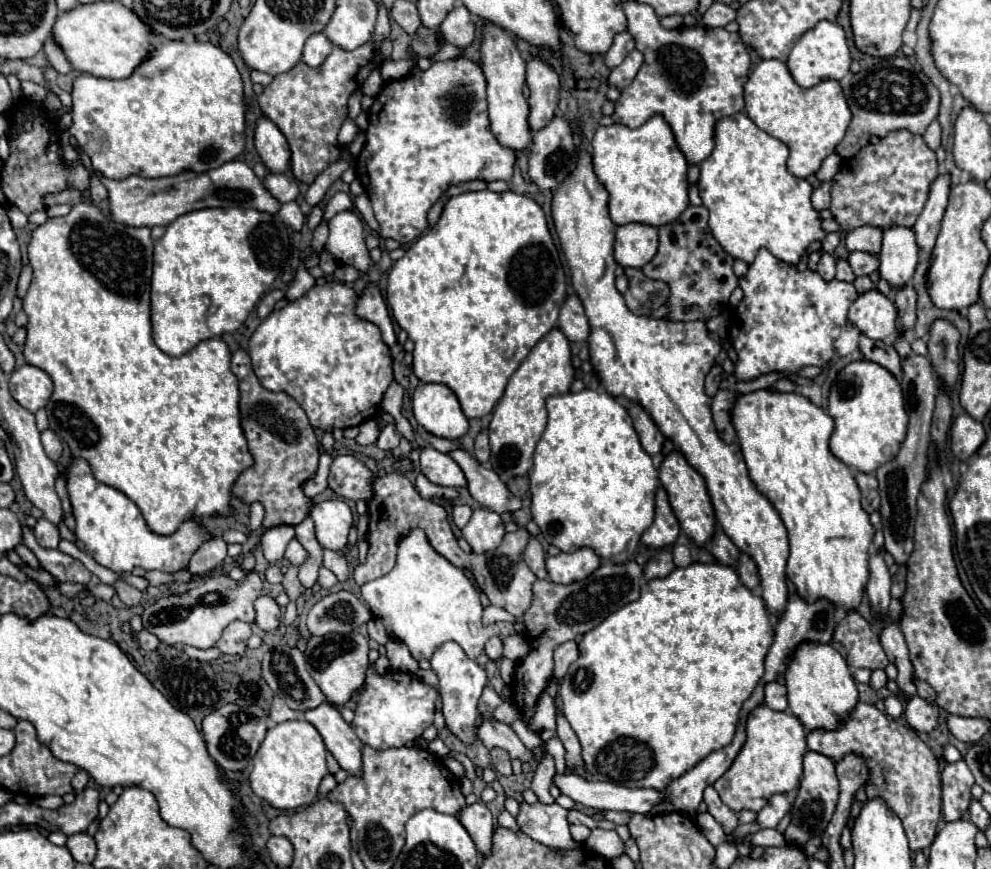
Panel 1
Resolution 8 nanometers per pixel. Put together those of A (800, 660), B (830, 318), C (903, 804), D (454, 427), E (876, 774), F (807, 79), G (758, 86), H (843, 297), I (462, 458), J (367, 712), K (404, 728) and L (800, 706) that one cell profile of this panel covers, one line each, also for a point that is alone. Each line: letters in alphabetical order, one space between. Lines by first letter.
A L
B H
C E
D
F
G
I
J K

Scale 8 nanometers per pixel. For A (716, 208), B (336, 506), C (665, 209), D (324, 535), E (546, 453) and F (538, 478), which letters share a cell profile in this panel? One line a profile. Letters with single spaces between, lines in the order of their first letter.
A
B D
C
E F

